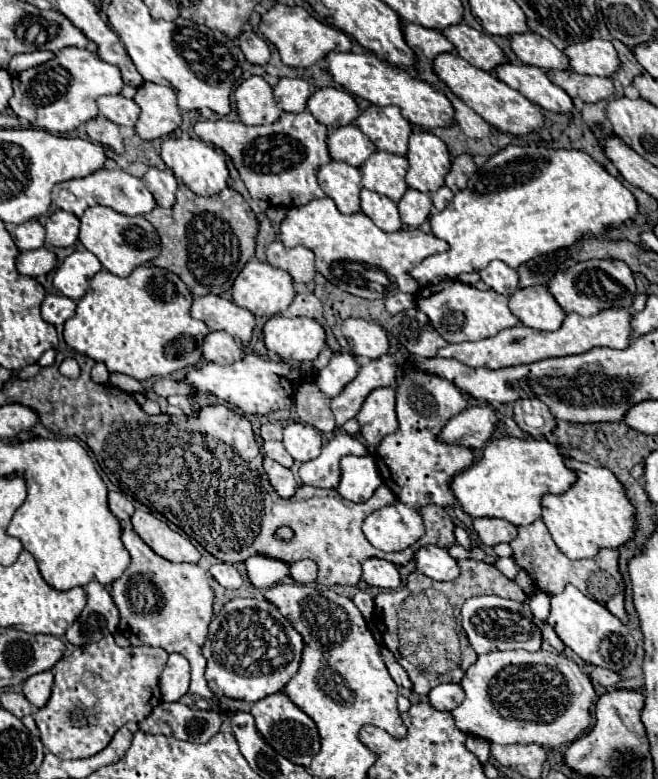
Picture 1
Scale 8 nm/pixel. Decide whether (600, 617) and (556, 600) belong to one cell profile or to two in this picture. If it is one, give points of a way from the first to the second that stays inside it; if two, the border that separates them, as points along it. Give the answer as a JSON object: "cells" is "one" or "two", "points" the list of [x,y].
{"cells":"one","points":[[595,617]]}

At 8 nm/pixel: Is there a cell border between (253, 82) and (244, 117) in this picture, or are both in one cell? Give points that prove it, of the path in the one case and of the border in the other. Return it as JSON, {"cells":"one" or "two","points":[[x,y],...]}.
{"cells":"one","points":[[246,88],[257,115]]}

